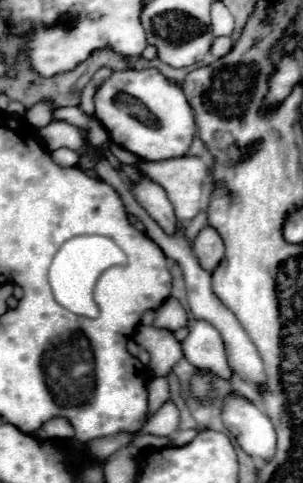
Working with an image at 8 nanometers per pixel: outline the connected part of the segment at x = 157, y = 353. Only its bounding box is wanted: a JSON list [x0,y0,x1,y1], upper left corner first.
[134,325,182,377]

